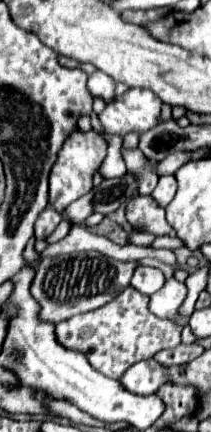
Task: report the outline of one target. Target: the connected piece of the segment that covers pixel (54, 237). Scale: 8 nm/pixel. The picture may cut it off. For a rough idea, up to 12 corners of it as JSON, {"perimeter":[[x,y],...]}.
{"perimeter":[[62,219],[56,231],[48,237],[48,243],[64,239],[72,229],[68,219]]}

